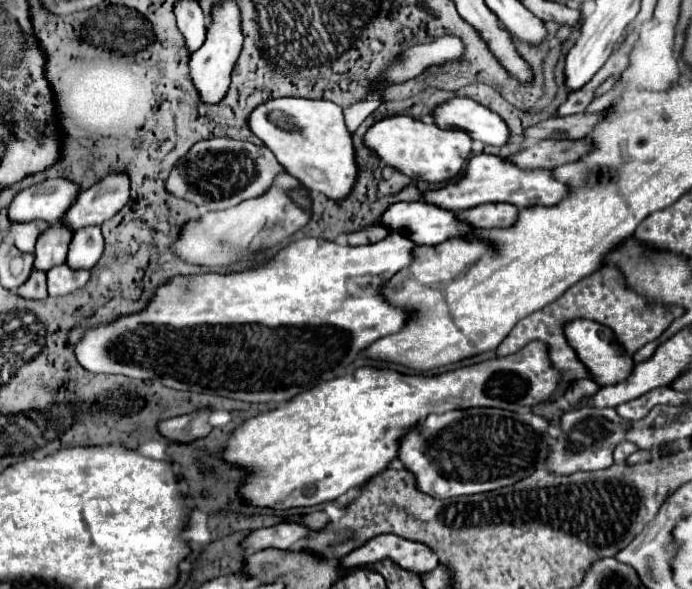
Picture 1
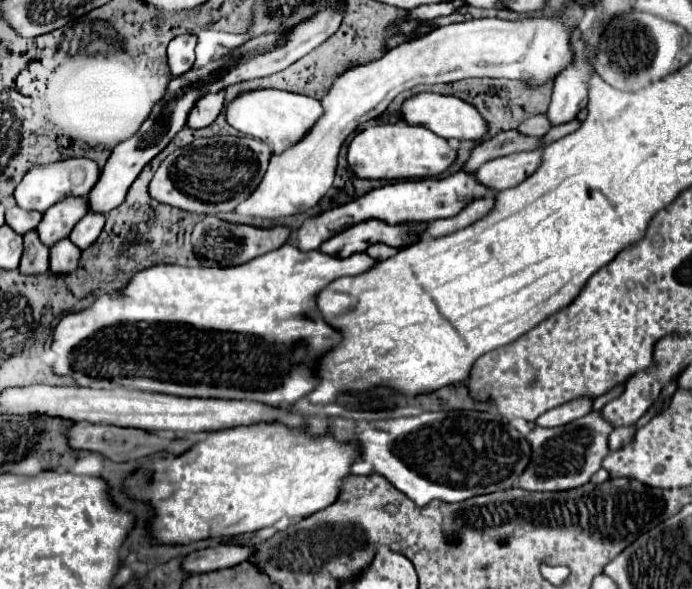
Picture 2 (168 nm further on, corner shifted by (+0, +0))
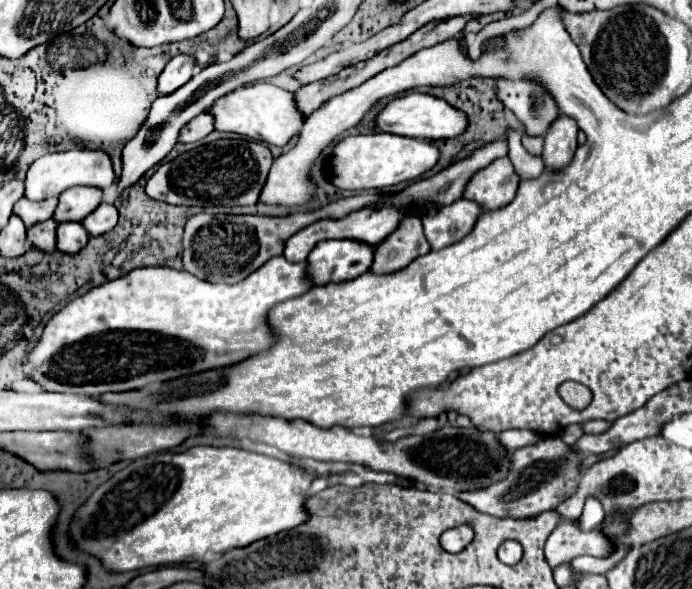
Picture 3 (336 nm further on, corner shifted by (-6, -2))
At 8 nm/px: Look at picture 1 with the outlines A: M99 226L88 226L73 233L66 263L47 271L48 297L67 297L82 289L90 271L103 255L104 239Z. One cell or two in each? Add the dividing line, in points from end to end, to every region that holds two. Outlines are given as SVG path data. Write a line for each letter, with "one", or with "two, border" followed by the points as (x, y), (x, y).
A: two, border (65, 265), (68, 265), (73, 270), (85, 269), (89, 271)

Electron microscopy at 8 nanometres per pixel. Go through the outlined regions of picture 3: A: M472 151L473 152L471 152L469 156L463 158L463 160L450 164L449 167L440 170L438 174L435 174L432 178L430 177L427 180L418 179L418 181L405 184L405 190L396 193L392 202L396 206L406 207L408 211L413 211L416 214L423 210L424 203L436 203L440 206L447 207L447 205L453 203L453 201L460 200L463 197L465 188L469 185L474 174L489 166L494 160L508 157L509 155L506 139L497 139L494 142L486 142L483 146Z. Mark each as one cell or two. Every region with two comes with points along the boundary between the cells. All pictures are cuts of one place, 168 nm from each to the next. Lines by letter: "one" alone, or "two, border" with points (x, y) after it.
A: one

